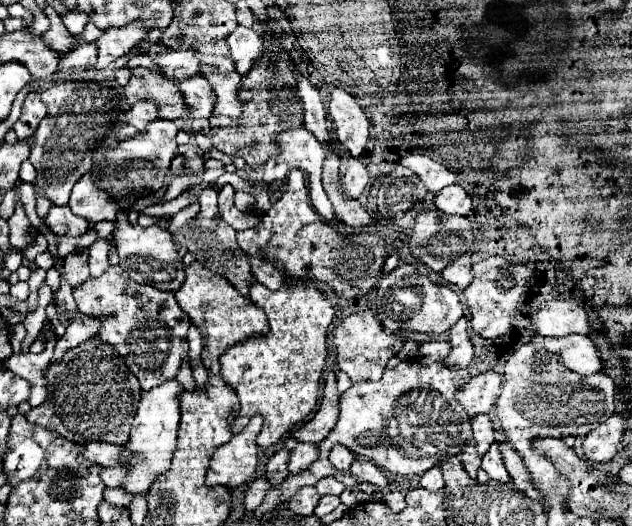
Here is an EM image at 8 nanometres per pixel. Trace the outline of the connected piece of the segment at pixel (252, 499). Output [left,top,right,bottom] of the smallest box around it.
[244,478,270,510]

